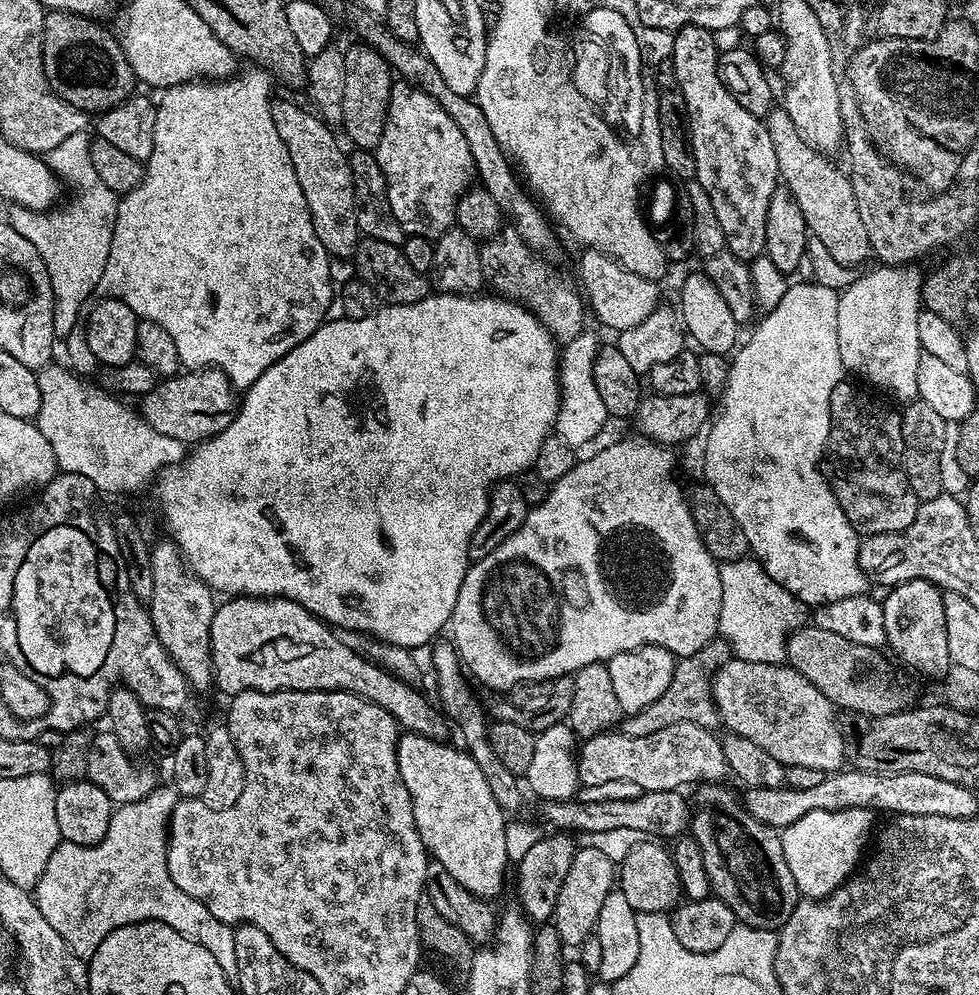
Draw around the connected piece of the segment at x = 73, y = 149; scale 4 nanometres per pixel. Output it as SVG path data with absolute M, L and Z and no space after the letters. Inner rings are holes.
M87 131L70 134L70 138L58 142L58 146L46 154L52 173L67 187L68 184L72 187L69 208L61 212L38 212L16 206L6 216L7 223L32 243L34 250L42 254L42 262L46 262L54 294L54 334L58 338L65 338L74 324L82 320L86 305L93 299L102 270L106 270L106 258L110 258L110 242L114 238L114 222L120 205L118 193L110 190L94 171L94 162L90 162L93 137L88 135Z

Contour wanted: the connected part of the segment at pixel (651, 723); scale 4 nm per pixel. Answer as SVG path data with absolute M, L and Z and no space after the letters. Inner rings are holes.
M717 638L707 643L702 650L688 657L681 657L676 663L674 675L662 697L658 698L657 702L652 702L650 706L646 706L644 710L627 715L621 721L621 733L628 737L646 737L664 730L667 726L682 722L690 722L692 725L709 730L718 728L721 723L712 698L711 678L727 660L731 659L731 656L731 645L725 639Z

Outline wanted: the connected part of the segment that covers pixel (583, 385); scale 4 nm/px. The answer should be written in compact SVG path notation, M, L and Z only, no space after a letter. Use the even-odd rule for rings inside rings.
M591 330L578 334L569 344L563 345L558 356L560 369L560 409L556 415L555 435L560 436L572 449L580 450L583 444L588 444L604 428L604 423L610 420L605 403L602 402L598 389L594 386L594 362L602 345L602 340Z

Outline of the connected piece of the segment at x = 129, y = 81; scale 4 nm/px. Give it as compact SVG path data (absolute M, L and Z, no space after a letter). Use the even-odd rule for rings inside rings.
M48 12L44 18L44 73L48 79L48 86L52 93L72 104L78 110L89 114L99 114L118 106L126 97L133 95L138 81L132 73L128 59L120 48L120 41L104 28L99 28L91 19L75 15L71 12Z

